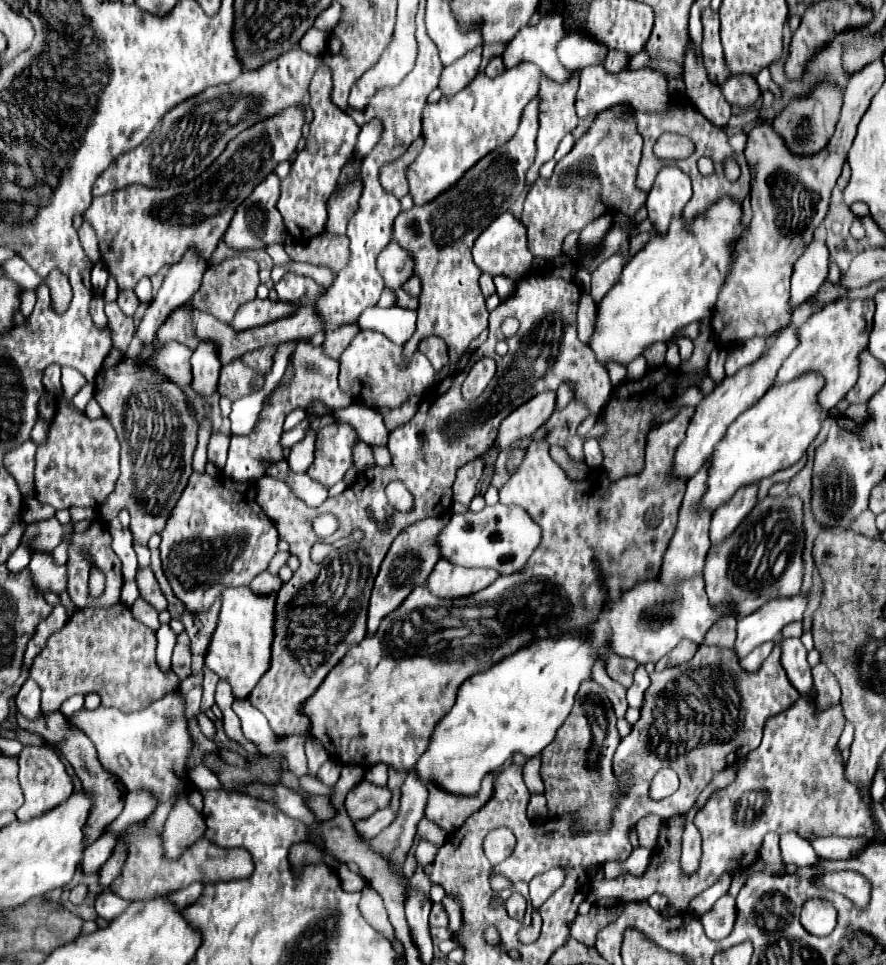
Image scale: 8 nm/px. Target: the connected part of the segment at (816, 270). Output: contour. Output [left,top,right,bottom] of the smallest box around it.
[790,226,829,312]

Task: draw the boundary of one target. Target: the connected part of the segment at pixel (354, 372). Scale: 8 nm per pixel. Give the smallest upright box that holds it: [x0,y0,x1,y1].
[340,331,434,407]

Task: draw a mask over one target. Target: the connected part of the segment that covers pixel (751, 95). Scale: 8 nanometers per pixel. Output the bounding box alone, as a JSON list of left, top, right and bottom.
[722,74,761,108]

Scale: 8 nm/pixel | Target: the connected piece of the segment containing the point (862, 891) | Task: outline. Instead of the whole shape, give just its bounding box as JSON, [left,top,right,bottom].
[818,873,870,905]

